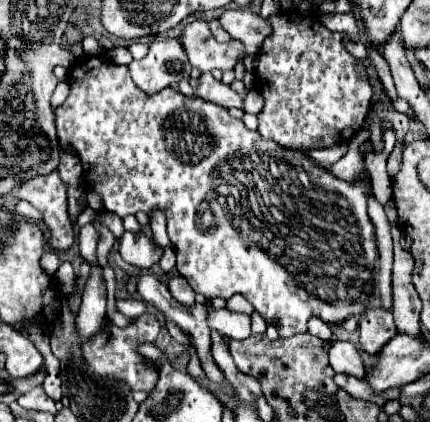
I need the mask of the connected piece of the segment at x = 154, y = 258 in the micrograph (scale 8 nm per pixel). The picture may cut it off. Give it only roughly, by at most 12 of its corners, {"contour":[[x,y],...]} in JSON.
{"contour":[[126,231],[120,255],[126,263],[150,269],[160,249],[148,235]]}

